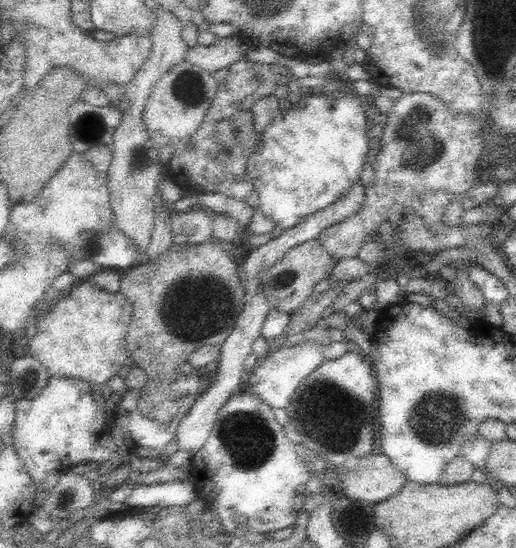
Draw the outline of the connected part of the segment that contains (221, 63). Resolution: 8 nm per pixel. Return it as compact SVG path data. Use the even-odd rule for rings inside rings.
M236 35L218 38L209 47L199 44L194 48L189 47L185 60L212 74L245 58L248 52L249 47Z

